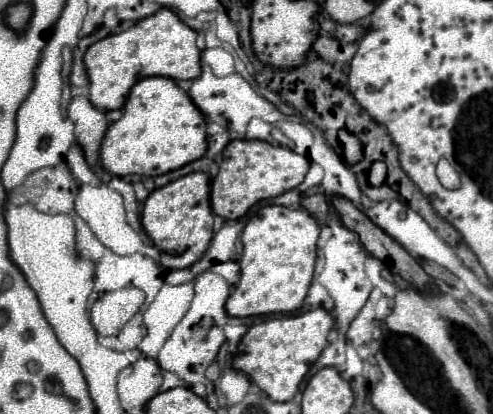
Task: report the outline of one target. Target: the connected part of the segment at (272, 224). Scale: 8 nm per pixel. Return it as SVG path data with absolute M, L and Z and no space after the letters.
M280 205L262 207L242 231L244 251L240 259L240 281L226 301L228 315L250 317L298 311L312 281L318 235L320 225L308 211L290 211Z

